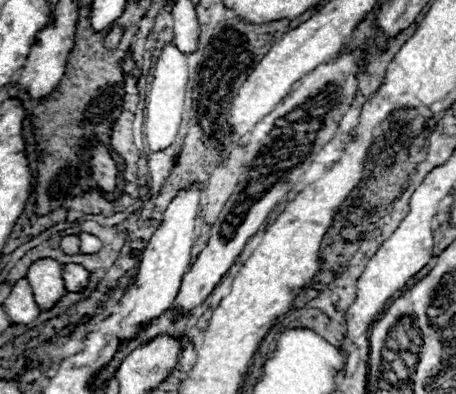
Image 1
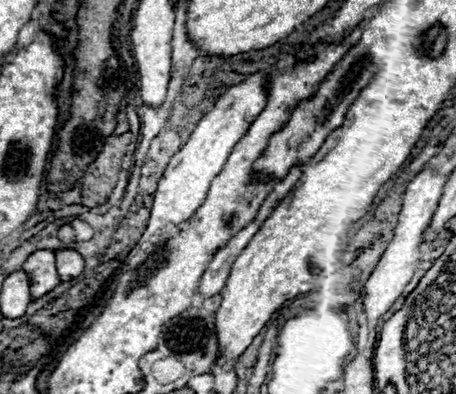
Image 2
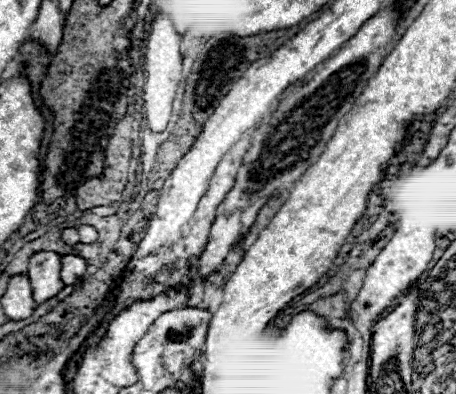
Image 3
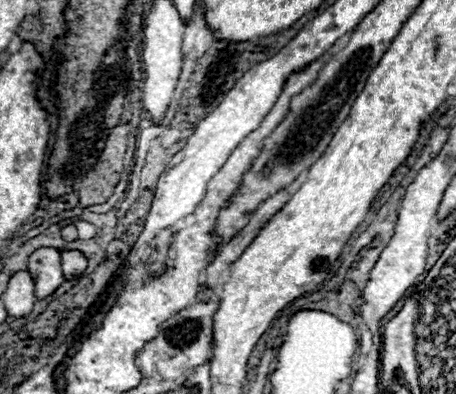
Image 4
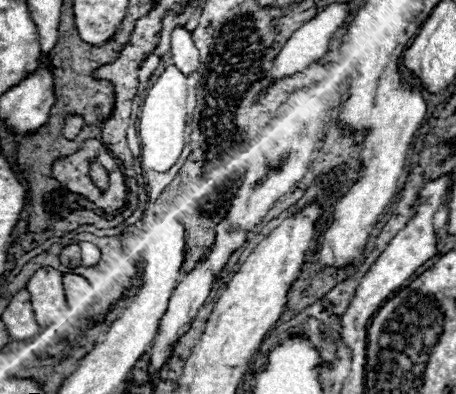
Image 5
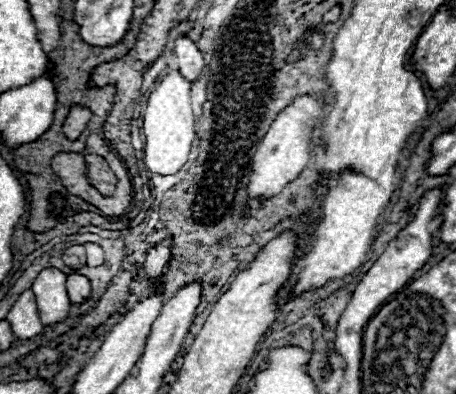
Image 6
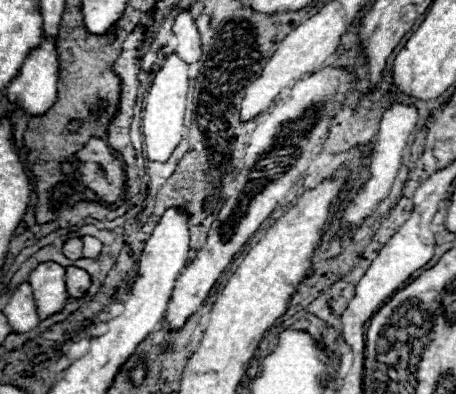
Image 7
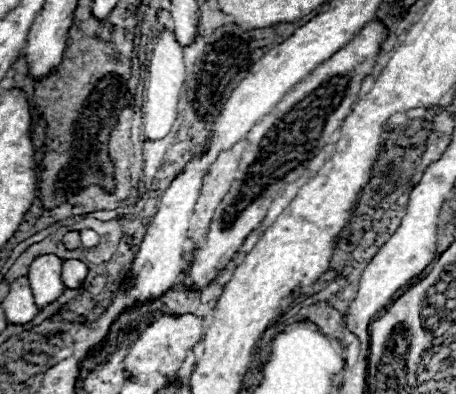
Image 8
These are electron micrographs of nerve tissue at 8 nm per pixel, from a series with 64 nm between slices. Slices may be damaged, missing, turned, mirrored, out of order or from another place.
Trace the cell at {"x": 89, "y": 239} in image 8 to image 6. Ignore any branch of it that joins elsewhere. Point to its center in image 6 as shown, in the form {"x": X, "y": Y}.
{"x": 95, "y": 254}

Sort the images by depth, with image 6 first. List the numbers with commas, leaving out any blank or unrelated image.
6, 5, 7, 1, 8, 3, 4, 2

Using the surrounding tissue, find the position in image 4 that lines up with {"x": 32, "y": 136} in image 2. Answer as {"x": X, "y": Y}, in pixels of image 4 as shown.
{"x": 33, "y": 136}

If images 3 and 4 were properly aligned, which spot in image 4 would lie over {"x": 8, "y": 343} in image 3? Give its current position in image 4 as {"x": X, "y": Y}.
{"x": 11, "y": 343}

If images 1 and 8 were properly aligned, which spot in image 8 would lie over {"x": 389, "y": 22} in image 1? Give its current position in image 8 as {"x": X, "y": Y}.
{"x": 390, "y": 19}

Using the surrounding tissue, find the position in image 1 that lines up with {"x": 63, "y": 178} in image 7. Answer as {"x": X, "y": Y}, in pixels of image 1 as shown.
{"x": 62, "y": 172}

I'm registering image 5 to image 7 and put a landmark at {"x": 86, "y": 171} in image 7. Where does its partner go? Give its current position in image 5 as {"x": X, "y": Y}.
{"x": 83, "y": 174}

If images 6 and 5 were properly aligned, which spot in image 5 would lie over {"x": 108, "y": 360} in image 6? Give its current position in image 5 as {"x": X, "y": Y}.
{"x": 111, "y": 357}

